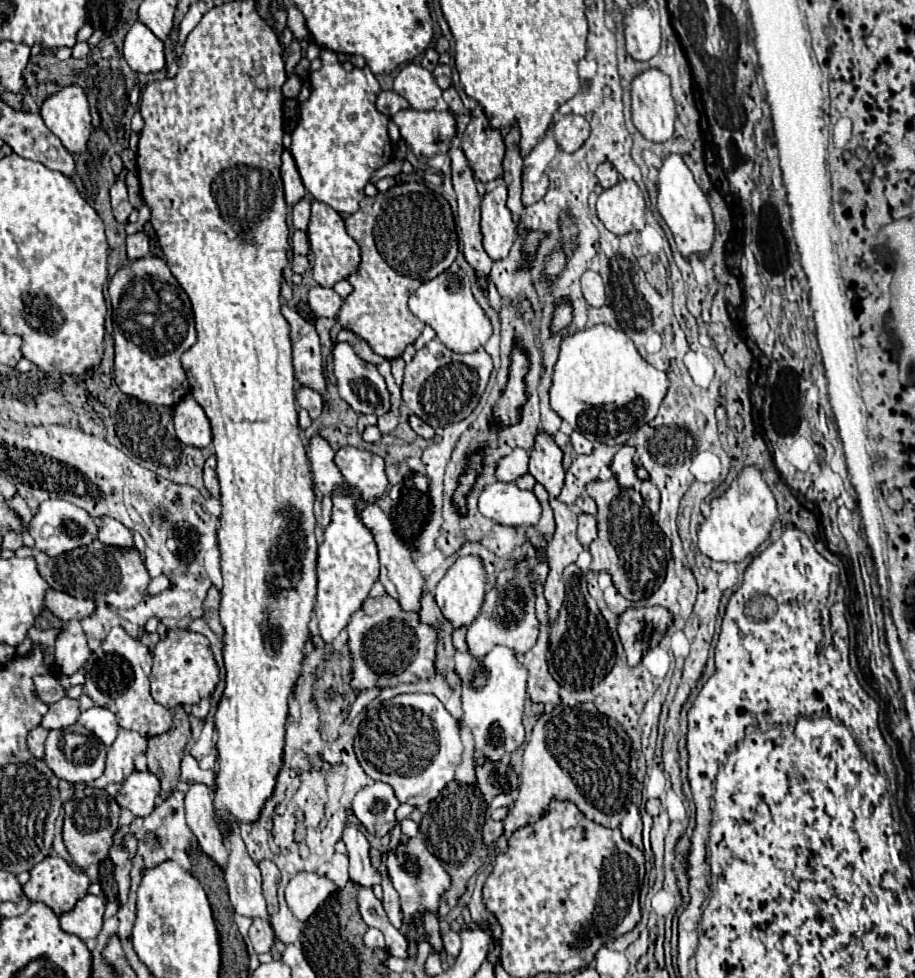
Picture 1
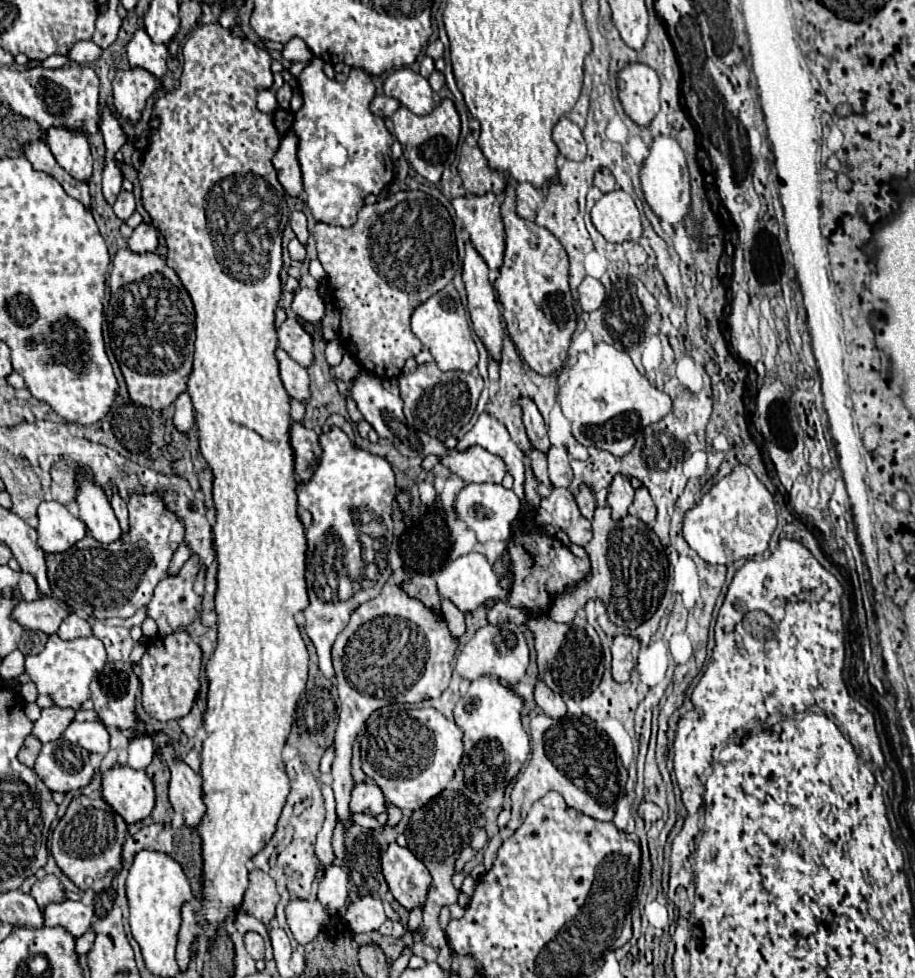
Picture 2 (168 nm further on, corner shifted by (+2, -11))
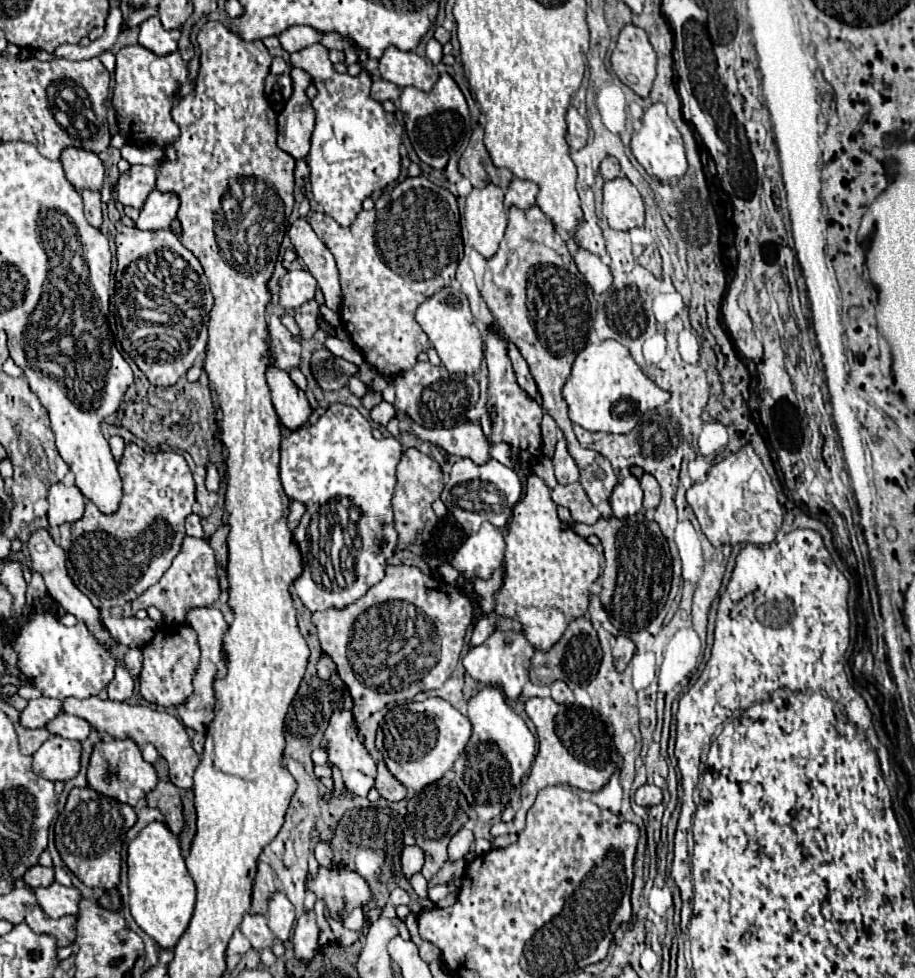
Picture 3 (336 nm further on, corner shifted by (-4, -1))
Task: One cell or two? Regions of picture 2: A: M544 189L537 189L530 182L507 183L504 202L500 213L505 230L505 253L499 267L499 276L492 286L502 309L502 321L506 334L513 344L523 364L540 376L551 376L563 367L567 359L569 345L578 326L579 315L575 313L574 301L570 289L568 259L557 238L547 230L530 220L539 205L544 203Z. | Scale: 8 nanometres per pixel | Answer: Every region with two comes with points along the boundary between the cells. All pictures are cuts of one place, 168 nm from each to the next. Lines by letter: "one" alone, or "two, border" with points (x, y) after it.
A: two, border (514, 184), (513, 199), (515, 210), (521, 217), (529, 219)

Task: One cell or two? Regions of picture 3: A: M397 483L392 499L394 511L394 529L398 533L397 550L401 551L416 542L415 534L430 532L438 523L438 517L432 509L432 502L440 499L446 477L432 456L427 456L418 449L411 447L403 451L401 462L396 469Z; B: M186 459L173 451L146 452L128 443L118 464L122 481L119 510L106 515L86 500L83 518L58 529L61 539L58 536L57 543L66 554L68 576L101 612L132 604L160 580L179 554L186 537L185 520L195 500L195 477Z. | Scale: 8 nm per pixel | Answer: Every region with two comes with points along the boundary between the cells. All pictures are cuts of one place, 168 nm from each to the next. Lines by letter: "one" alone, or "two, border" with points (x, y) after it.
A: one
B: one

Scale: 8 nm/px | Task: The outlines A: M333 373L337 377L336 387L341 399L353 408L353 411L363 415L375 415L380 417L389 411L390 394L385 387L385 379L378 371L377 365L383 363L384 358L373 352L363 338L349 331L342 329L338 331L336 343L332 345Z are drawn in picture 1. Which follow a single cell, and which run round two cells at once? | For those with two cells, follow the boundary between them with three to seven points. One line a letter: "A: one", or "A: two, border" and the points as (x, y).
A: two, border (336, 342), (345, 341), (364, 360), (376, 365)

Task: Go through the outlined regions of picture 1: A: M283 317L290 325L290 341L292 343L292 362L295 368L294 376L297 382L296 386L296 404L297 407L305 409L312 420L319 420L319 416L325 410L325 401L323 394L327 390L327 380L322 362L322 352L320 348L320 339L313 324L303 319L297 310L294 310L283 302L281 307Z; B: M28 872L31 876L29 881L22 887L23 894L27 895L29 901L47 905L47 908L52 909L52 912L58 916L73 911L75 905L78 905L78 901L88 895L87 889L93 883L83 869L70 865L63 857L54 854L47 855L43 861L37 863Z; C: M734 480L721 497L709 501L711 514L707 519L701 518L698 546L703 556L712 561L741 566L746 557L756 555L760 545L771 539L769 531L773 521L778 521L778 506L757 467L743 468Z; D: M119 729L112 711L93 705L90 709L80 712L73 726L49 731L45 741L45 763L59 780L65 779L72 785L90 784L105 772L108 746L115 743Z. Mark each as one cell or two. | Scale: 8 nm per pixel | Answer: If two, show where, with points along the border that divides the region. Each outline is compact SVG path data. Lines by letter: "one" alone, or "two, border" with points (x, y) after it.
A: two, border (297, 385), (312, 388), (322, 396)
B: one
C: one
D: two, border (77, 722), (88, 728), (107, 746)

